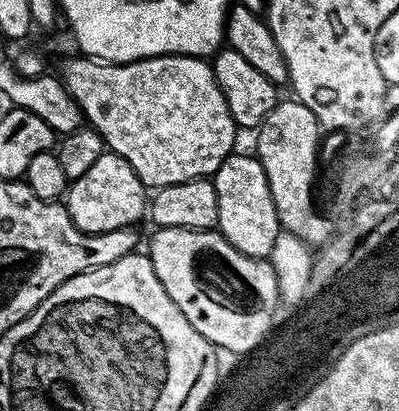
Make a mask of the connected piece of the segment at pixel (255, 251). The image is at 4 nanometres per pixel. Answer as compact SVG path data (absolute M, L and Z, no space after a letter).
M232 152L230 157L224 159L213 175L219 212L217 229L224 239L237 247L237 251L241 251L241 255L267 259L270 258L273 243L277 243L277 235L281 232L277 207L269 191L265 167L261 167L258 156L251 154L250 157L247 153L239 152Z

